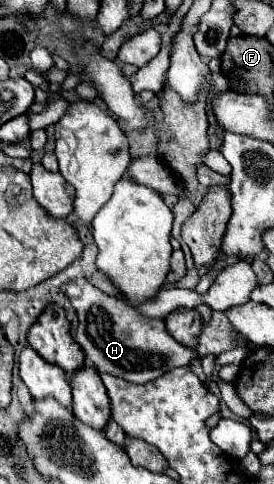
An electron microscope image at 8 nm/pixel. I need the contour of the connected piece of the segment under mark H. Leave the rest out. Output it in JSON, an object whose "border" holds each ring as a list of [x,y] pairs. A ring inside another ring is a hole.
{"border":[[[75,279],[75,283],[81,287],[81,295],[71,297],[71,305],[79,315],[75,341],[85,351],[87,363],[99,373],[105,371],[131,383],[149,383],[199,357],[197,349],[189,349],[169,335],[163,319],[145,319],[145,315],[137,315],[137,311],[133,311],[133,307],[129,307],[123,299],[103,293],[87,279]]]}

